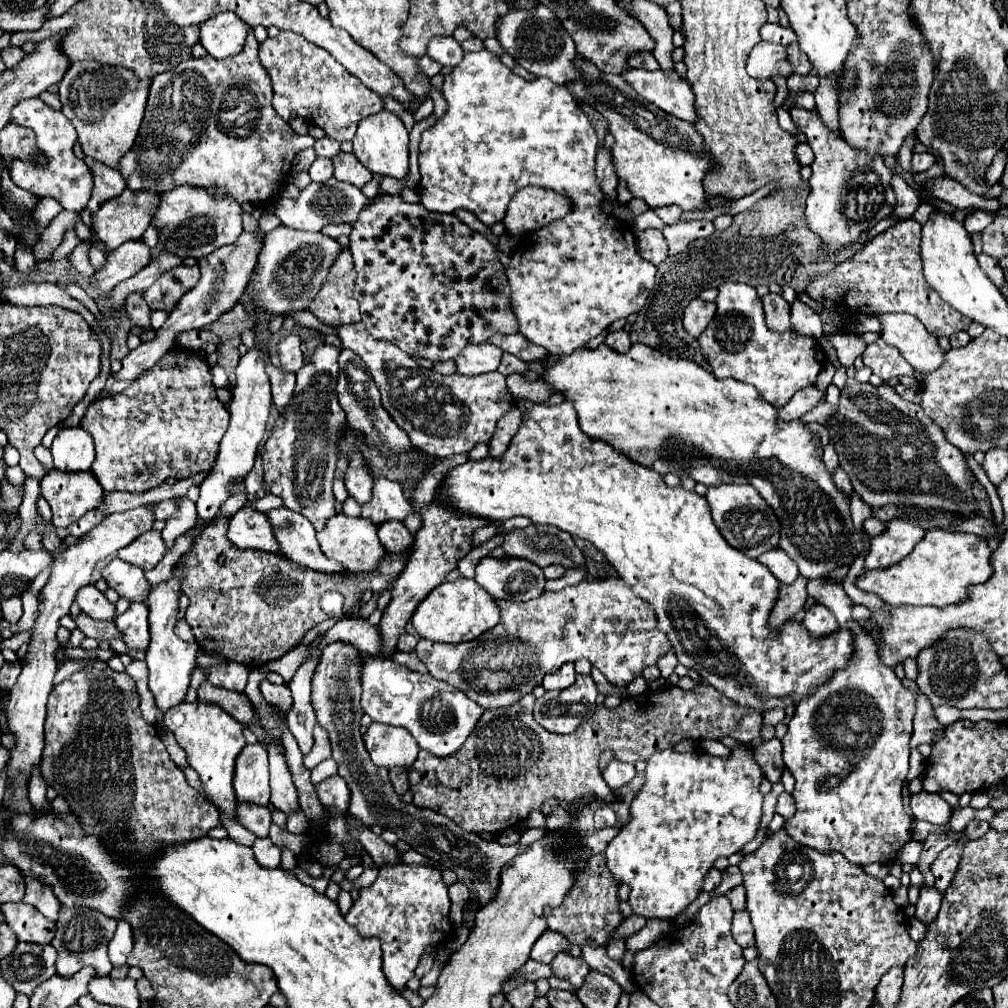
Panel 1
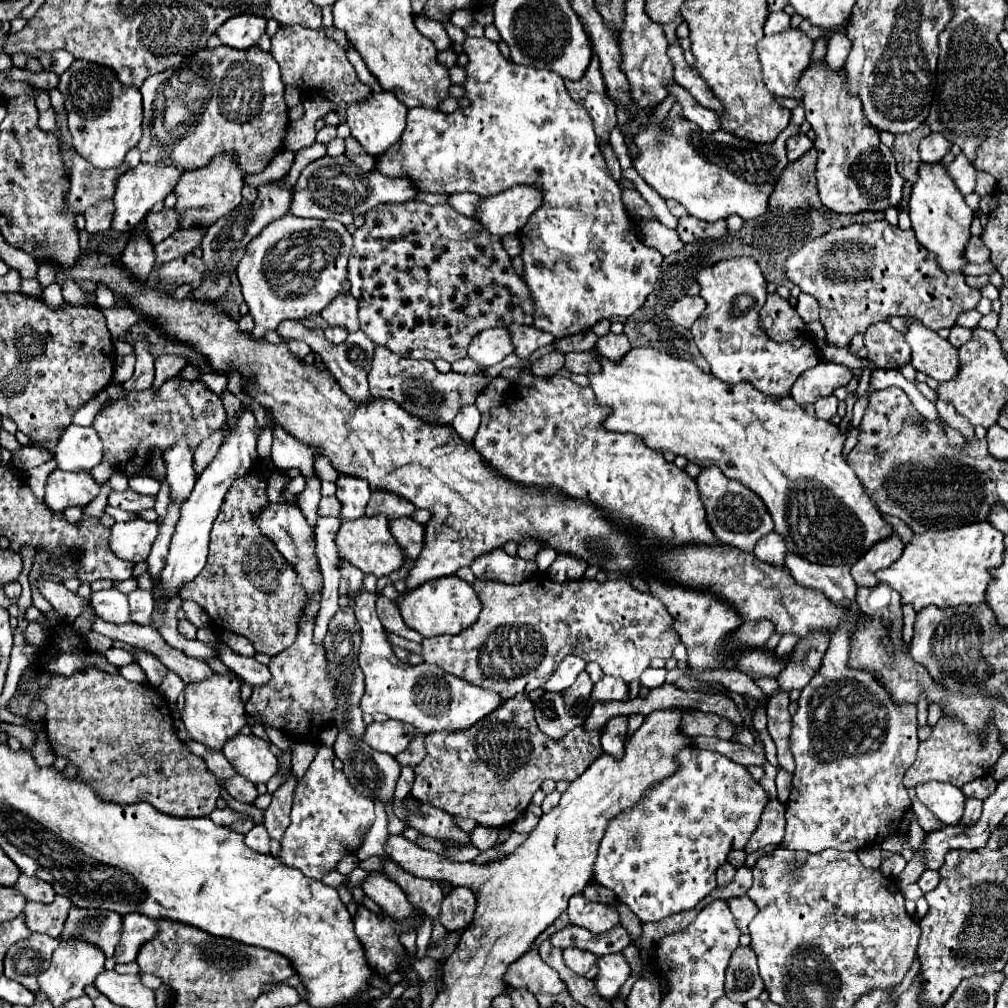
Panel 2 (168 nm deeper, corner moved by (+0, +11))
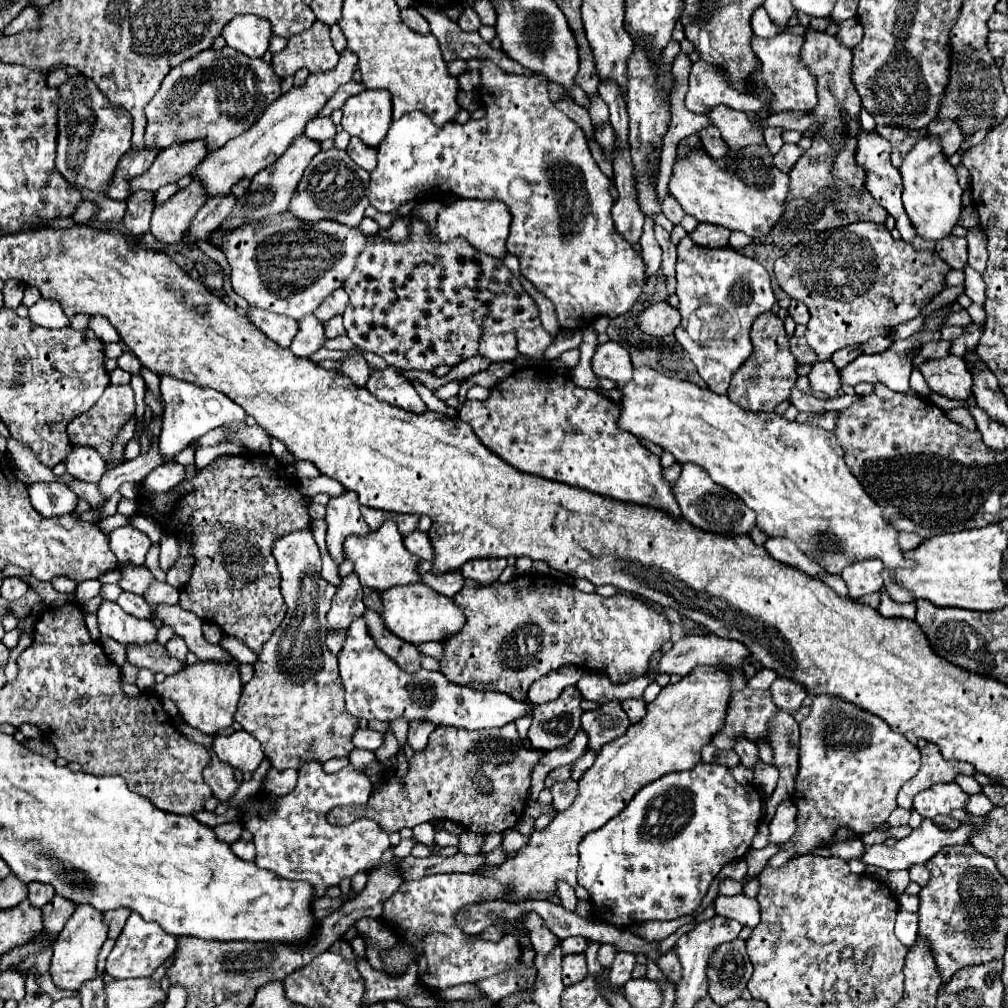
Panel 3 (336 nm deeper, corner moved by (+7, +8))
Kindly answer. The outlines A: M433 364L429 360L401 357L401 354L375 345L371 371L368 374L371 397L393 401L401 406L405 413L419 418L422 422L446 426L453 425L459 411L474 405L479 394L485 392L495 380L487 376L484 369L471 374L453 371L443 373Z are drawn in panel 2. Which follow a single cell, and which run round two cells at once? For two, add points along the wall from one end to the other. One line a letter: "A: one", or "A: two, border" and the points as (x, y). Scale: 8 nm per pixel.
A: one

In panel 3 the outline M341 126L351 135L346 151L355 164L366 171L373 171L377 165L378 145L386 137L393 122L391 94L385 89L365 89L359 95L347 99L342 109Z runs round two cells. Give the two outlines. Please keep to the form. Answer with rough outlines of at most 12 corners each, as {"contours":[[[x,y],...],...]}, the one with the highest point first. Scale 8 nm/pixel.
{"contours":[[[391,94],[347,99],[341,126],[378,148],[393,122]],[[351,136],[346,151],[366,171],[377,165],[377,148]]]}

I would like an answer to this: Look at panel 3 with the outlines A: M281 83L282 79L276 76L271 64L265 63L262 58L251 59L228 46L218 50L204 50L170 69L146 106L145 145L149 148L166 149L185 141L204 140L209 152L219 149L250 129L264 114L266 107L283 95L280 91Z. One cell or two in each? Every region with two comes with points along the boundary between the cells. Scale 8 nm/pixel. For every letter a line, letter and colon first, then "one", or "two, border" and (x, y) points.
A: one

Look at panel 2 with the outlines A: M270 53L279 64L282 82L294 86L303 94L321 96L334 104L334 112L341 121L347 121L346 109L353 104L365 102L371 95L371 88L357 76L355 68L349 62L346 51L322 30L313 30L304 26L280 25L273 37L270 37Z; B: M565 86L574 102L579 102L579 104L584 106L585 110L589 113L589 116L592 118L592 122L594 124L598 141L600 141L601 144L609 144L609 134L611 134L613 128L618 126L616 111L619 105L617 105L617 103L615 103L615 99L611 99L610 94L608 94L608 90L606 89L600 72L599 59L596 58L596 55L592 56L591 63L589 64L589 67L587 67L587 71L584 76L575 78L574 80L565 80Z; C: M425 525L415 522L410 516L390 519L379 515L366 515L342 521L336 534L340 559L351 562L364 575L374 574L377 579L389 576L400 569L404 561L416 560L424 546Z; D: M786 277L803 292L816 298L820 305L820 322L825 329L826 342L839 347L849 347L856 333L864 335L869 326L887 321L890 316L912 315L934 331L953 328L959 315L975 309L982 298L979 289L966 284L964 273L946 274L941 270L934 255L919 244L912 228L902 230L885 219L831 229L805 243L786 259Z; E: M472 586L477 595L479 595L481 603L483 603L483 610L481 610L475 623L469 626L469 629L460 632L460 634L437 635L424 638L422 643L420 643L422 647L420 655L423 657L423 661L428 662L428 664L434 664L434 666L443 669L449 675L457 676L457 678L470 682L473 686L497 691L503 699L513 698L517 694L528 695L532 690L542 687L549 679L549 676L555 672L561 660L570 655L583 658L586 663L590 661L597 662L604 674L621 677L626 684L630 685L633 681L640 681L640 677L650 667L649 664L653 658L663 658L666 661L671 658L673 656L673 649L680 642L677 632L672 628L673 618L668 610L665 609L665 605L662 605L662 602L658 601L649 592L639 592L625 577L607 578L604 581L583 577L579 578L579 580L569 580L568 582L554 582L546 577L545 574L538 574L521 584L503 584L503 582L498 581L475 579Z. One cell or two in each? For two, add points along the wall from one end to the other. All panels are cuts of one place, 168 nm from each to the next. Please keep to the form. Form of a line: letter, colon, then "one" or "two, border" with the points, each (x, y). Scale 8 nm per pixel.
A: one
B: one
C: two, border (390, 519), (388, 521), (390, 534), (400, 547), (404, 560)
D: one
E: one

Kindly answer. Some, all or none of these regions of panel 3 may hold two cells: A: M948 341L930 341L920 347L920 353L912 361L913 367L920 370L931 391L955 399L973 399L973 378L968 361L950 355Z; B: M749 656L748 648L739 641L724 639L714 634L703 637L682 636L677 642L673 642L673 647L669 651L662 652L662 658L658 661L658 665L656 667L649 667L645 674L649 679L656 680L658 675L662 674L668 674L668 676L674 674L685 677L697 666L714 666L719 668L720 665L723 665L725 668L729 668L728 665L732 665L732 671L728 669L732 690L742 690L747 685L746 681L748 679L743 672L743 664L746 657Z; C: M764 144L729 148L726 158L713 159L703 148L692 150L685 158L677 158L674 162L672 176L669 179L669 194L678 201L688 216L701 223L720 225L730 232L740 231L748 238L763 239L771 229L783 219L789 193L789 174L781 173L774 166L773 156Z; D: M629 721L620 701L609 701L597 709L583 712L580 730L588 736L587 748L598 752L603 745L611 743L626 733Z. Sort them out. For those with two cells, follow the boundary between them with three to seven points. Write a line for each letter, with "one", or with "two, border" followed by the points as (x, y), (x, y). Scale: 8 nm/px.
A: two, border (948, 355), (926, 360), (917, 368)
B: one
C: one
D: one

